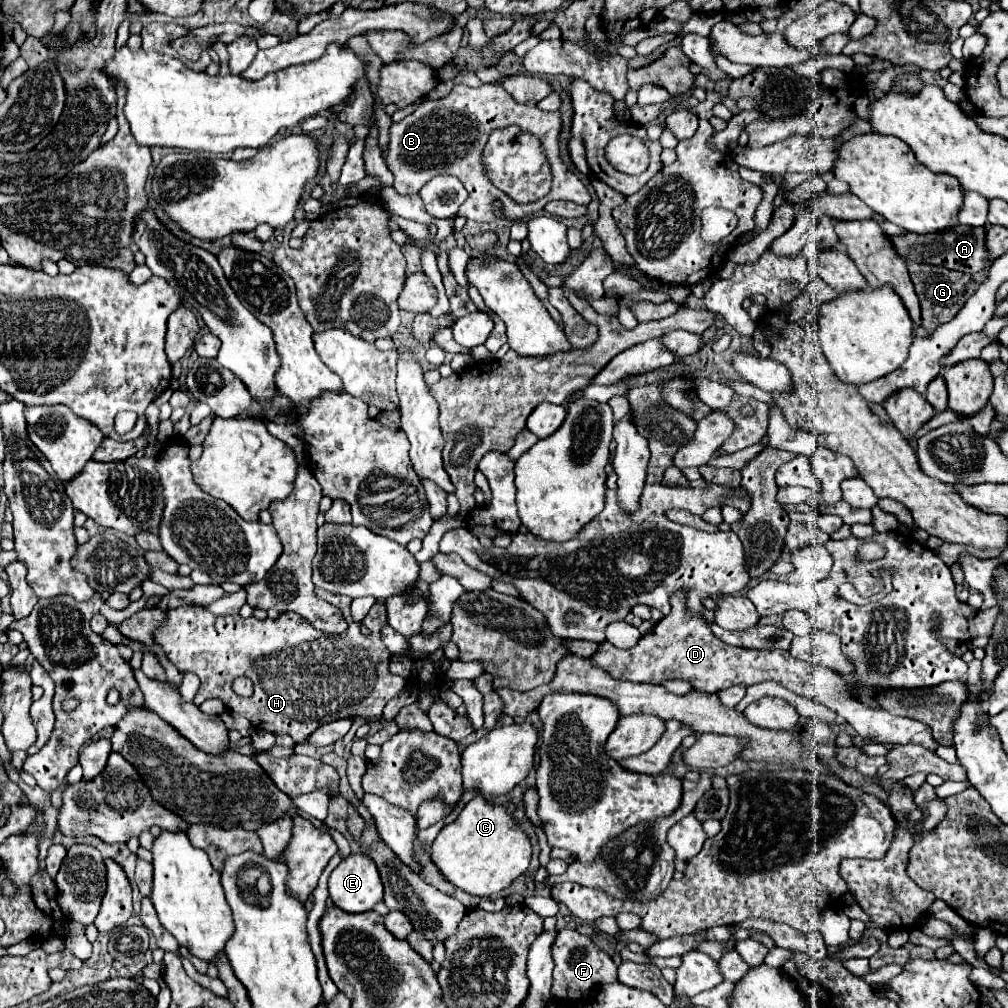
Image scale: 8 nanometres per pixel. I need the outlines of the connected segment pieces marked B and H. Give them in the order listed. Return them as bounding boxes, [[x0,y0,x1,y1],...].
[[387,86,591,222],[153,603,413,744]]

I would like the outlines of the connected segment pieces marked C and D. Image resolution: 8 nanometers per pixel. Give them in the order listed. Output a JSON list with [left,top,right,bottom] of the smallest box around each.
[[431,796,533,898],[591,590,937,750]]

